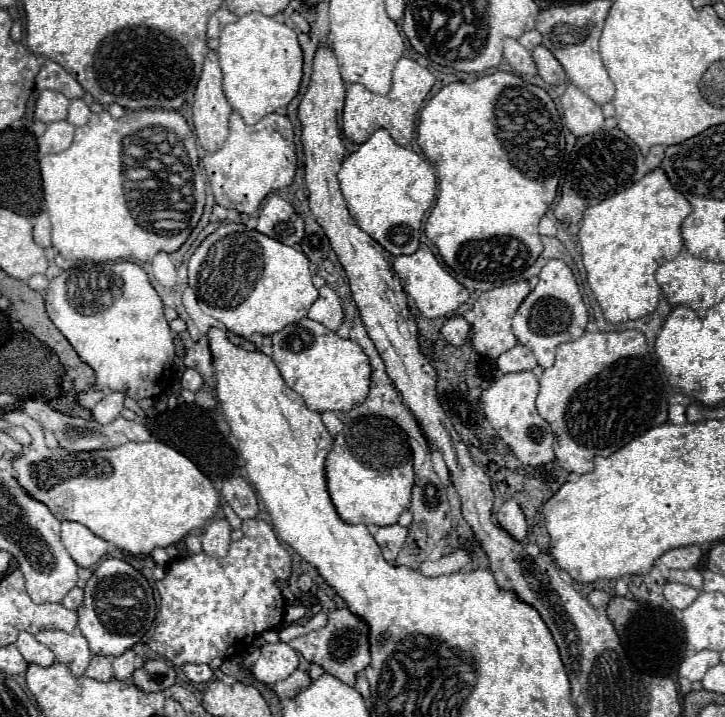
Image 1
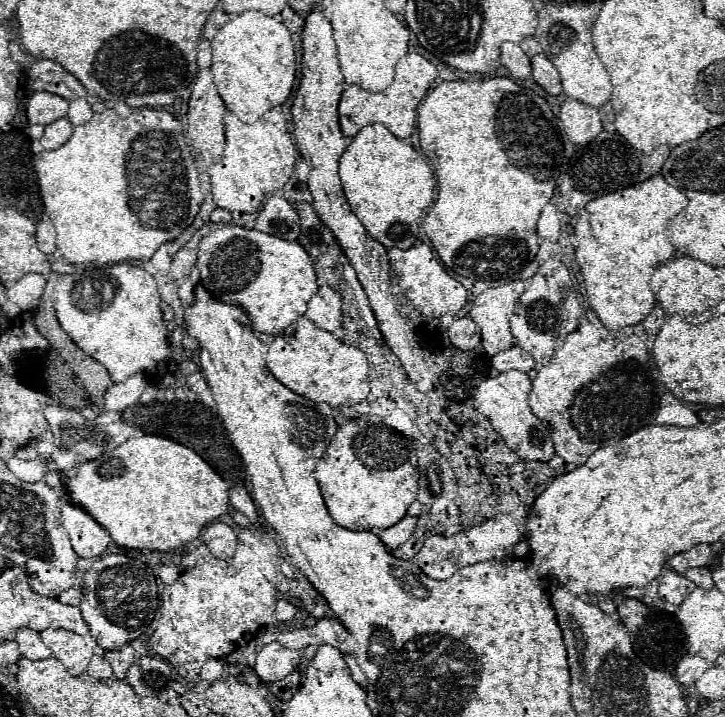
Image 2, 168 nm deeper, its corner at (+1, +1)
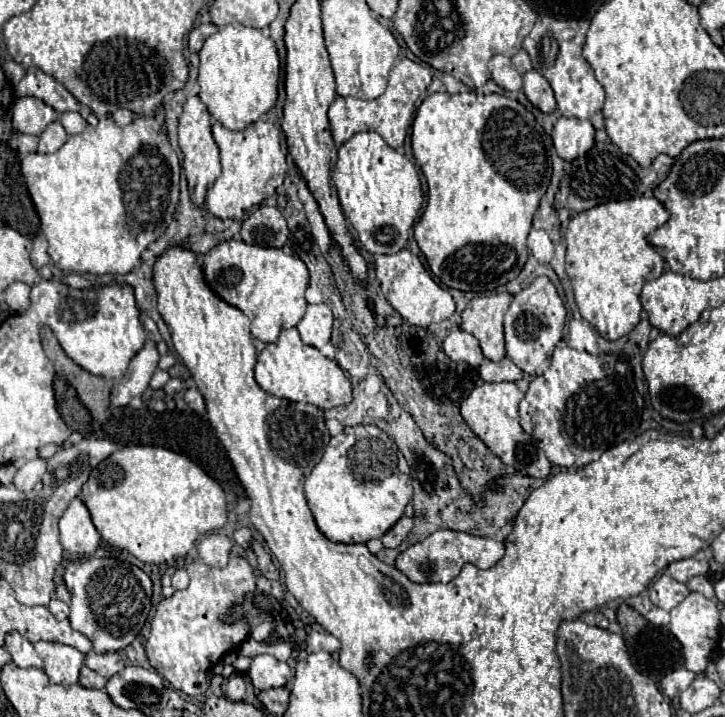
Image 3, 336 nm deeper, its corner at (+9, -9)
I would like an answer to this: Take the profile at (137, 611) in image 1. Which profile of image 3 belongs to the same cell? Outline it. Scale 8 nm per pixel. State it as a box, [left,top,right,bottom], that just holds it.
[64,557,152,653]

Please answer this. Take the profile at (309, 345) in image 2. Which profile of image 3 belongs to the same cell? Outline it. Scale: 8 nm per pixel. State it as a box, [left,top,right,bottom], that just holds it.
[254,327,352,409]

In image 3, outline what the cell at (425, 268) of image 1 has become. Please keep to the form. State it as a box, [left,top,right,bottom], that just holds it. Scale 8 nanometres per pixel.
[374,249,456,327]

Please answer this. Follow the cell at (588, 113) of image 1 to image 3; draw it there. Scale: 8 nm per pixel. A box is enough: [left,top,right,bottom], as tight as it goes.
[552,117,595,161]

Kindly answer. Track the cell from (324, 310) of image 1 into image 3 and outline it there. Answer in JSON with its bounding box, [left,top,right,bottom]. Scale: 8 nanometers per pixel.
[296,303,334,349]

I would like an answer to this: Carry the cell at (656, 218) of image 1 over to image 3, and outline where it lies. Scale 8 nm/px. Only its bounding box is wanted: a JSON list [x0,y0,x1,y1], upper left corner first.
[566,197,668,341]

